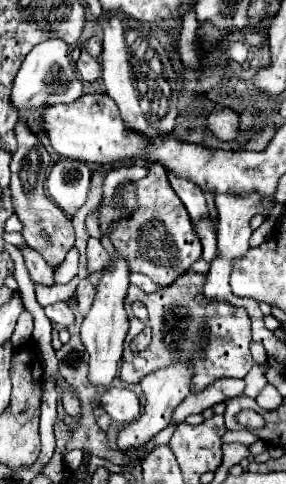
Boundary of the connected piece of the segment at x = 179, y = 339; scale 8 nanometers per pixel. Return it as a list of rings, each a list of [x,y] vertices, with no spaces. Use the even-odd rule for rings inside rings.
[[[193,270],[185,272],[175,284],[161,288],[153,294],[145,294],[137,286],[129,286],[125,306],[131,306],[135,300],[143,302],[149,310],[149,320],[153,328],[153,342],[145,352],[123,350],[123,362],[119,368],[119,380],[125,384],[137,384],[145,374],[159,368],[167,368],[179,360],[185,360],[193,368],[191,392],[203,392],[209,384],[219,378],[245,378],[253,366],[249,344],[251,344],[251,324],[243,308],[235,308],[225,300],[209,300],[203,294],[205,274]],[[207,330],[207,344],[199,350],[199,340]]]

